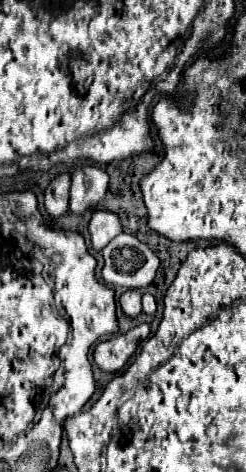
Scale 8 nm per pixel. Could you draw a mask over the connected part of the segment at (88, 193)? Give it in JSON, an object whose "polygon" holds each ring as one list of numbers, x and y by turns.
{"polygon":[[81,166,75,168,71,174,71,196,69,196,69,210,73,214,83,214,87,208,95,206,99,200,105,198,109,176,99,166]]}

